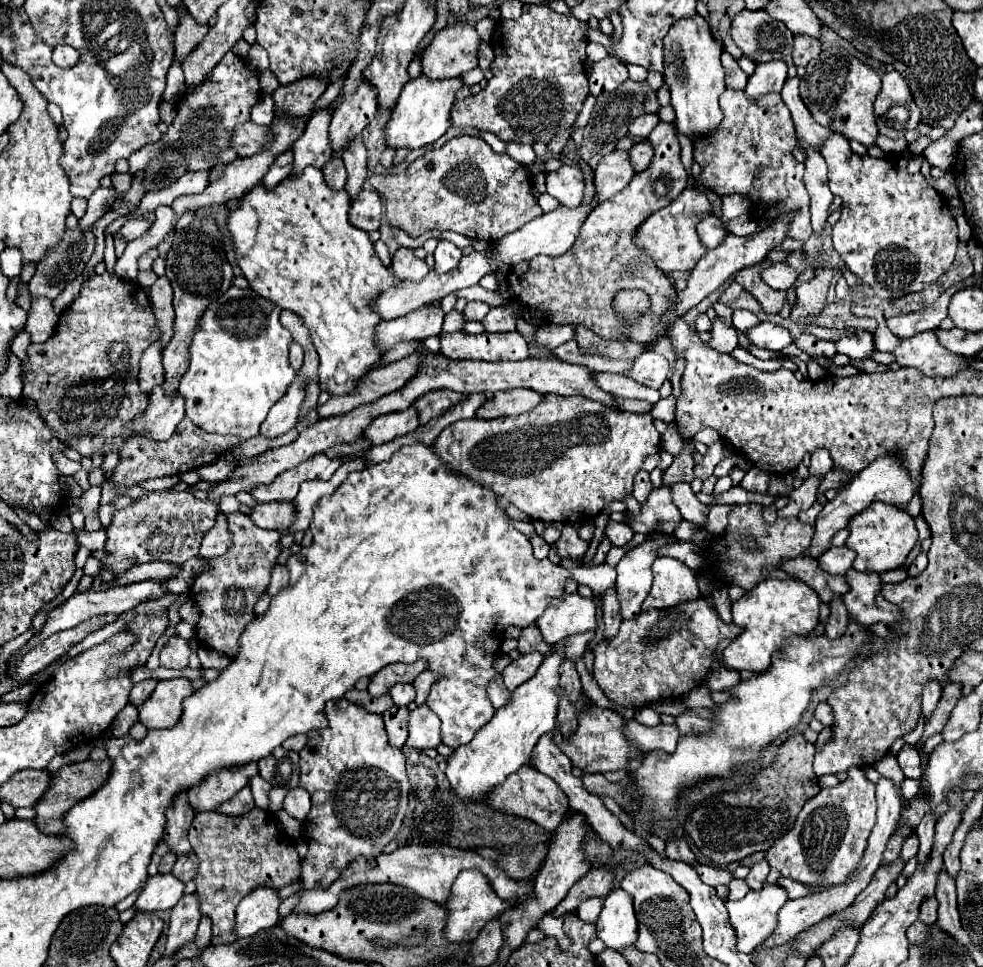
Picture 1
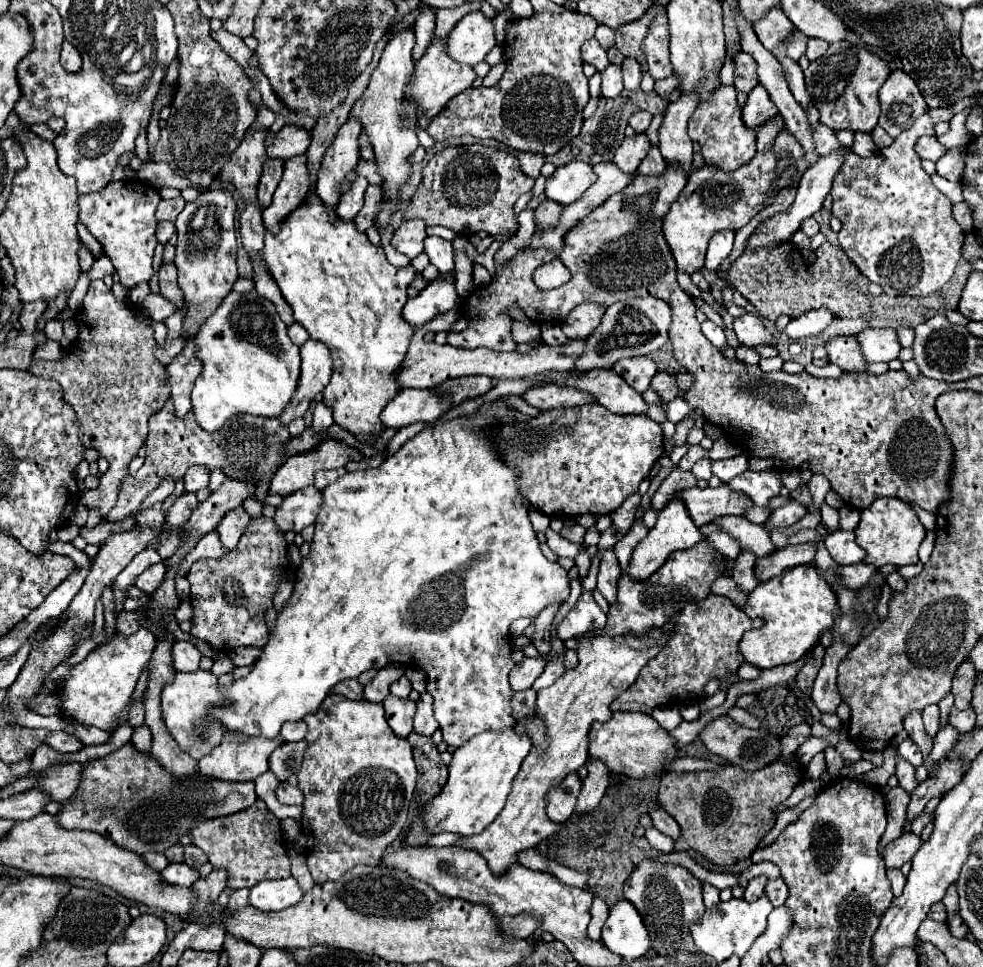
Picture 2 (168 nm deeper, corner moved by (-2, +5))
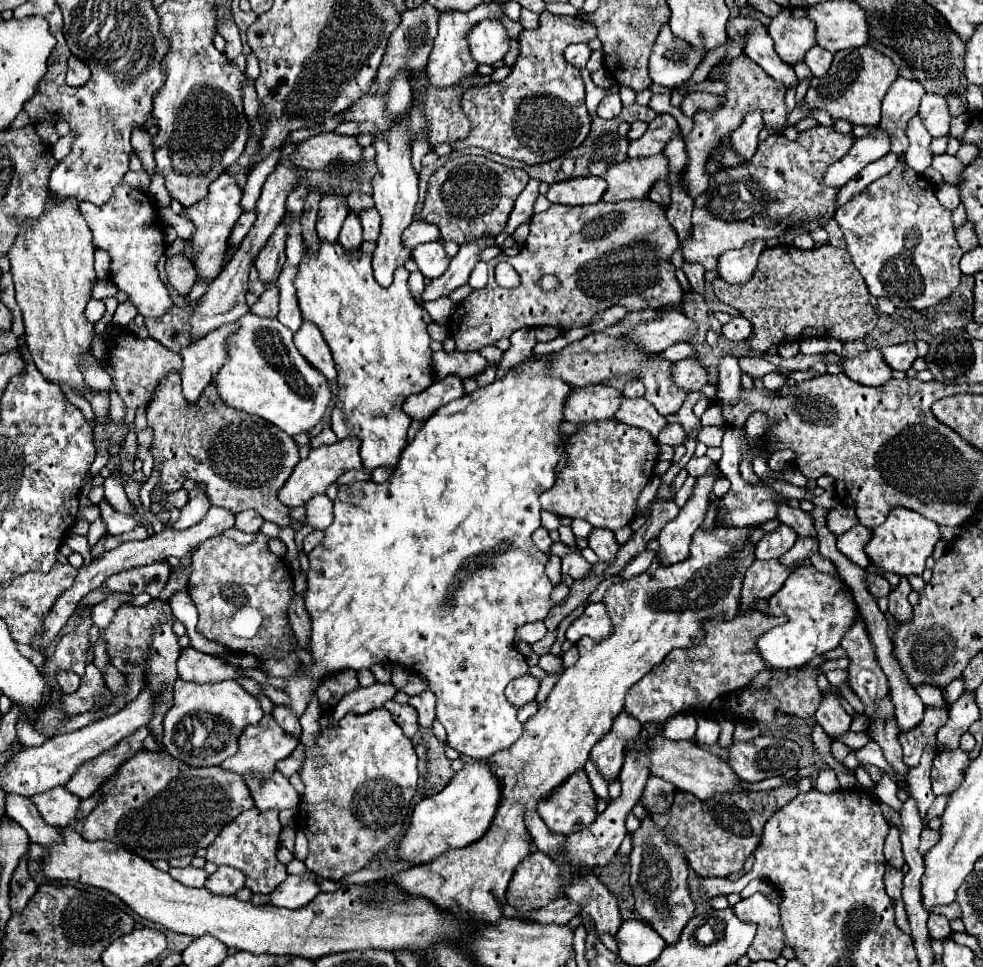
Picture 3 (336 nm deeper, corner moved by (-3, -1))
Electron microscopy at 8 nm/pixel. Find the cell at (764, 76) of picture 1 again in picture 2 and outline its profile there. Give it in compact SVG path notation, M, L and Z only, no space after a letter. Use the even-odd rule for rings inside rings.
M753 87L753 91L747 97L747 103L743 107L743 121L749 127L755 127L771 117L775 117L779 111L775 107L775 103L771 101L769 93L765 91L765 87Z

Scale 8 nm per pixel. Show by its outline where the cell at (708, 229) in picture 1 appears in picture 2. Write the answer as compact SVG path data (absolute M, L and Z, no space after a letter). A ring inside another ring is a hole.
M717 231L717 235L713 235L709 239L709 247L707 247L707 261L705 261L705 267L715 271L721 261L731 253L731 247L733 247L733 231Z

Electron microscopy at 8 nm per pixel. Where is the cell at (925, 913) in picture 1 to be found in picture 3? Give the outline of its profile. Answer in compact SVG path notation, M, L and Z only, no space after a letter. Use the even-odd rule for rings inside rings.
M930 915L930 919L928 919L928 931L930 931L932 939L946 939L952 933L948 919L942 917L942 915Z

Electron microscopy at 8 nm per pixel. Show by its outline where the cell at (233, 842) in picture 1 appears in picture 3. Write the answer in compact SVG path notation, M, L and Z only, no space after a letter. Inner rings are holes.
M256 807L244 811L220 831L208 847L206 861L242 869L246 873L246 887L262 887L262 893L272 893L288 877L286 867L276 859L280 829L282 825L278 821L278 811L260 811Z

